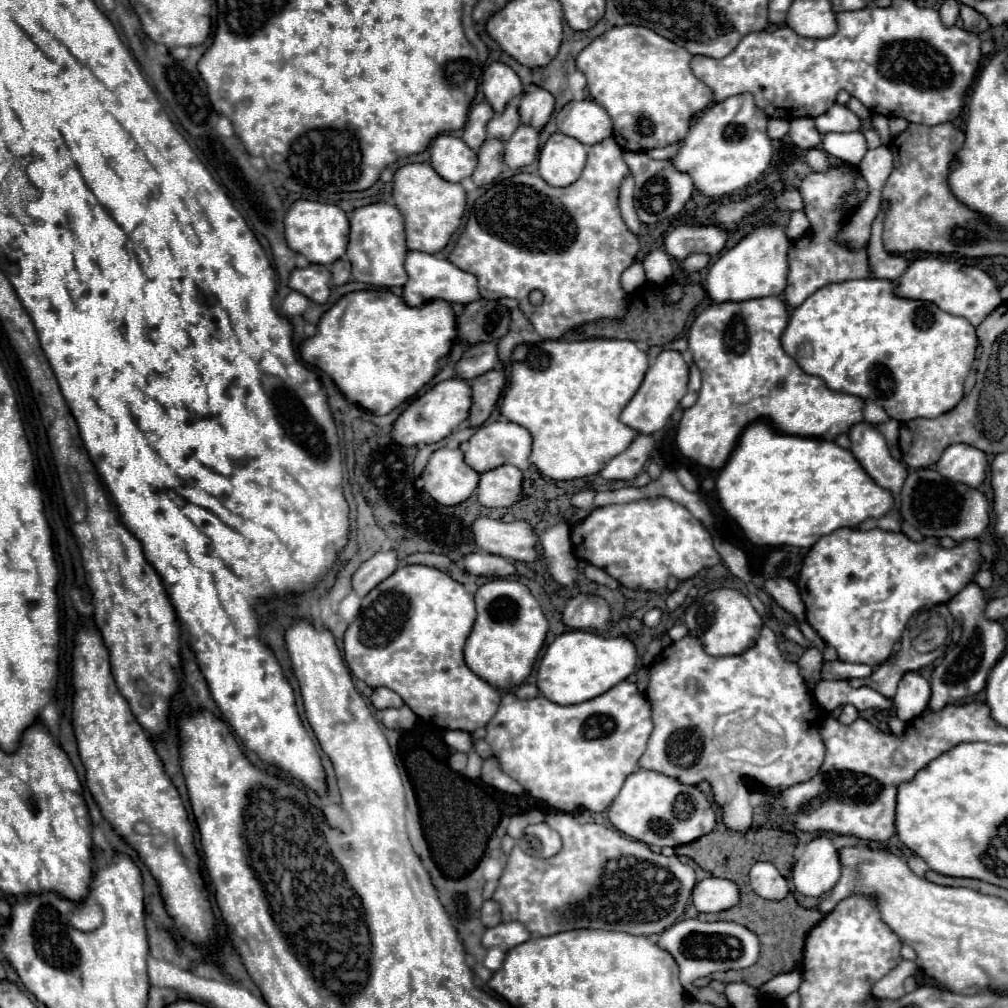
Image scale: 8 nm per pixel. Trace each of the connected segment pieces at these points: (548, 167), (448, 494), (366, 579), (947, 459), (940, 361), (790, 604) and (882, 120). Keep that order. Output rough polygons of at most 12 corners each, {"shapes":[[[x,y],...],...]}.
{"shapes":[[[553,133],[539,153],[539,175],[567,187],[585,167],[587,147]],[[437,449],[415,487],[441,505],[459,505],[479,473],[459,449]],[[395,551],[373,555],[351,577],[365,597],[397,569]],[[951,445],[937,473],[951,483],[979,487],[987,457],[971,445]],[[833,283],[783,349],[829,389],[907,423],[963,399],[965,317]],[[785,577],[765,583],[779,607],[805,621],[797,585]],[[875,115],[875,131],[881,143],[887,145],[891,139],[887,117]]]}

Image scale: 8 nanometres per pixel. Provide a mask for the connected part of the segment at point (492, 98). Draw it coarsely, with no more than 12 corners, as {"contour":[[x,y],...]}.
{"contour":[[503,63],[485,69],[481,87],[495,113],[523,91]]}

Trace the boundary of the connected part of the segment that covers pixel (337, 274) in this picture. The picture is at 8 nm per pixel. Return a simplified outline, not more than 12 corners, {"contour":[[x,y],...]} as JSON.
{"contour":[[345,257],[331,265],[333,283],[345,285],[351,277],[351,263]]}

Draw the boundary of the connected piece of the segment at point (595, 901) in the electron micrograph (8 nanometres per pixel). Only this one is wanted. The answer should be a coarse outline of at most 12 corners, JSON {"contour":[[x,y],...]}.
{"contour":[[613,827],[565,849],[513,847],[501,921],[651,937],[683,915],[695,871]]}

